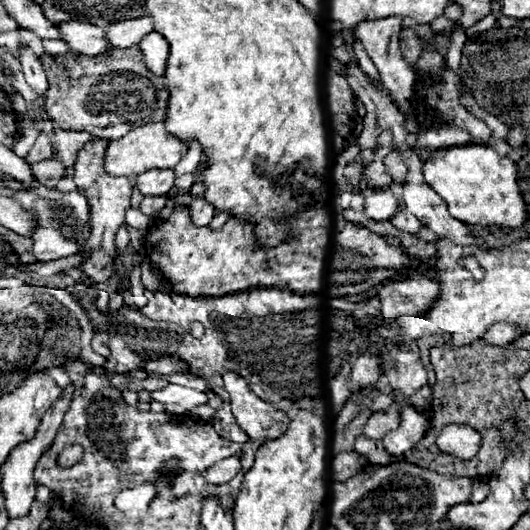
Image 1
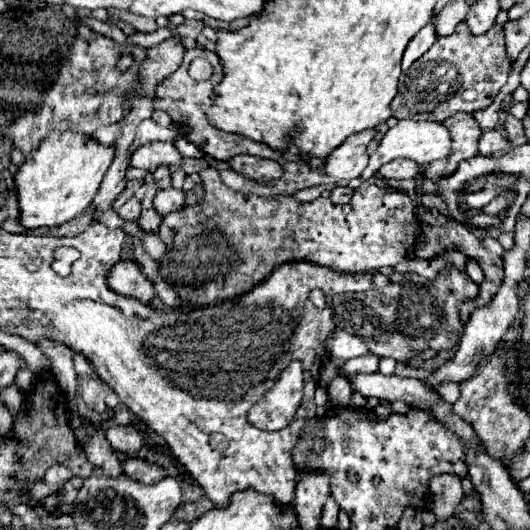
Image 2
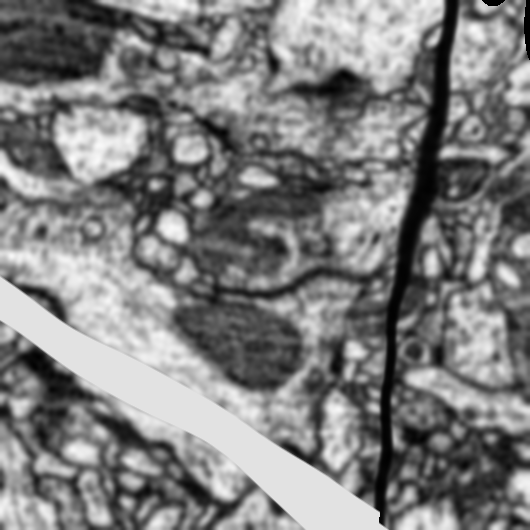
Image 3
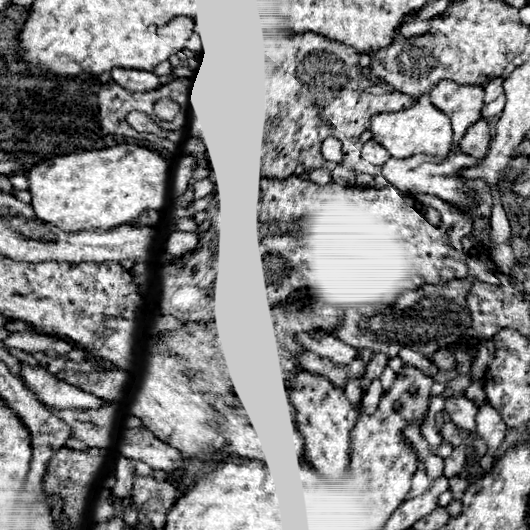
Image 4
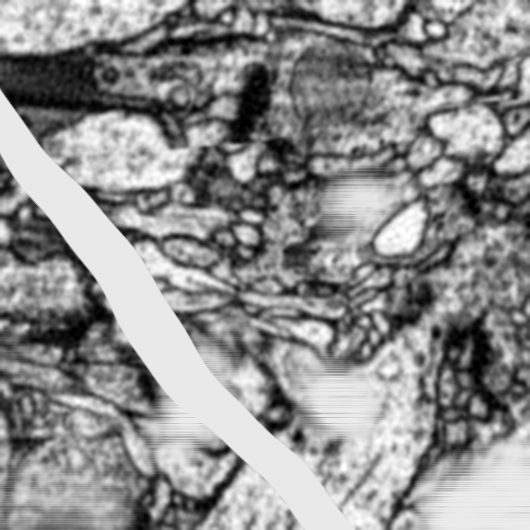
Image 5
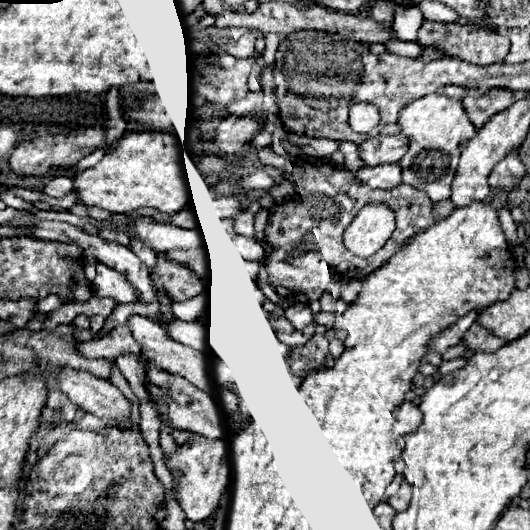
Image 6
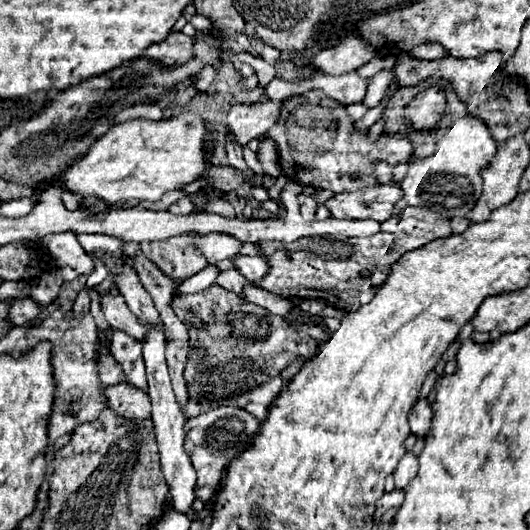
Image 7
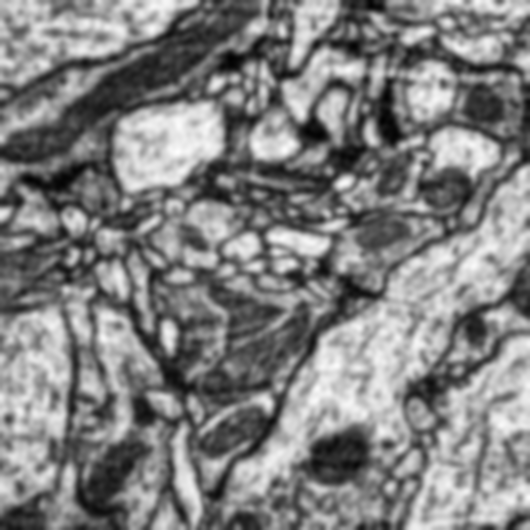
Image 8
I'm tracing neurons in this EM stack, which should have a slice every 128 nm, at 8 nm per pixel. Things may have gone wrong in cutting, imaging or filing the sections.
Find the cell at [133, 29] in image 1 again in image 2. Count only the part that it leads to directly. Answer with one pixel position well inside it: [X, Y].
[445, 22]

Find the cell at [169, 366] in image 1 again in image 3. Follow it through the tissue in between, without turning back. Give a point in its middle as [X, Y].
[351, 350]

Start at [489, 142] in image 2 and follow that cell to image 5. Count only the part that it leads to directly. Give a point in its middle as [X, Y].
[517, 119]

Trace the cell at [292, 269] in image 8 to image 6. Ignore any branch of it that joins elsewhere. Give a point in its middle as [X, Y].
[244, 248]

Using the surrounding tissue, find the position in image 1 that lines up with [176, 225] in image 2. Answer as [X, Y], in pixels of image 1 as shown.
[353, 235]

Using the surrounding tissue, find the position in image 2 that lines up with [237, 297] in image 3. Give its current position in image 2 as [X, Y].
[216, 314]

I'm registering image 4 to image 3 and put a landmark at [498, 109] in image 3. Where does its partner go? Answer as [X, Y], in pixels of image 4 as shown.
[506, 118]

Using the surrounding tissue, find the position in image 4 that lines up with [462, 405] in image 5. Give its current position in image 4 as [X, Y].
[468, 418]

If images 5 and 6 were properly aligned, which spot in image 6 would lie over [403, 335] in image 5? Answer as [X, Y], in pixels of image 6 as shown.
[363, 331]

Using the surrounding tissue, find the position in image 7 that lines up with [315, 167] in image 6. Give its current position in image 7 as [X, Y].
[301, 215]

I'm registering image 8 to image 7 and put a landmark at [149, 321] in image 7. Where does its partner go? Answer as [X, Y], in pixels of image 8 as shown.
[166, 323]

